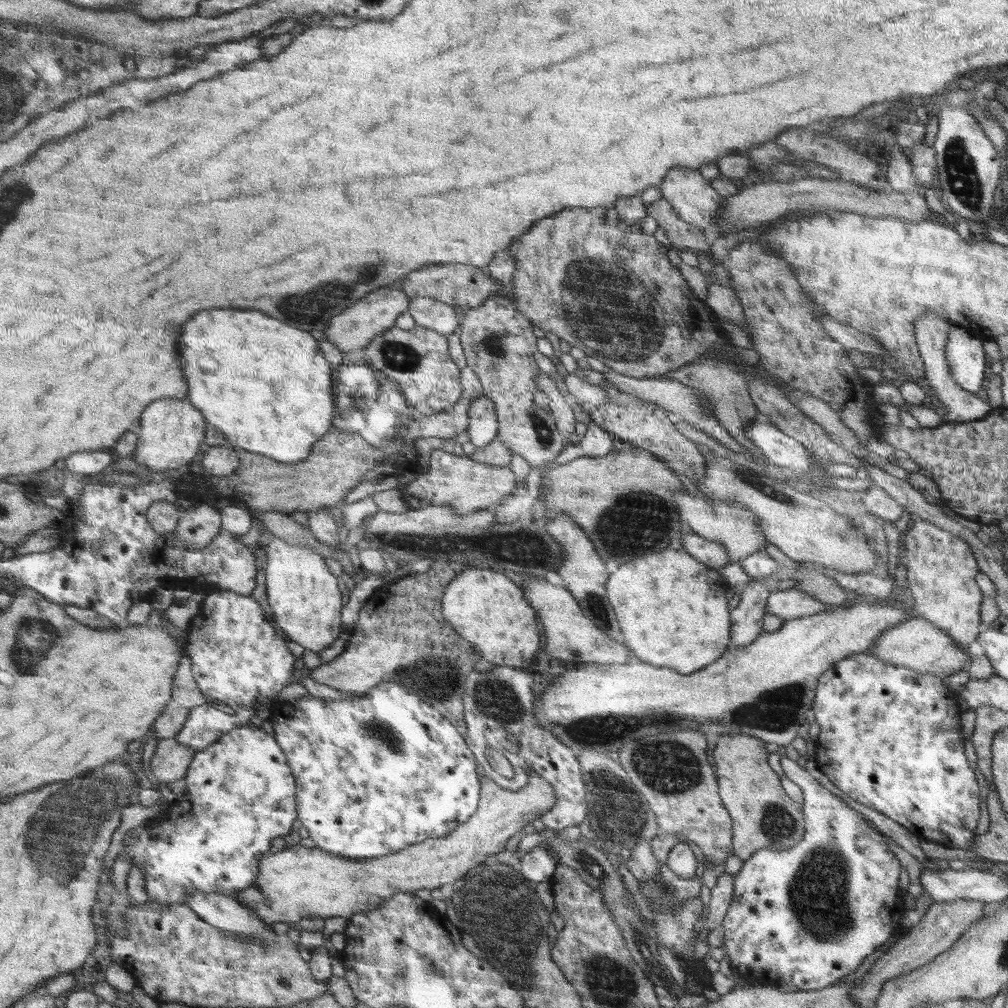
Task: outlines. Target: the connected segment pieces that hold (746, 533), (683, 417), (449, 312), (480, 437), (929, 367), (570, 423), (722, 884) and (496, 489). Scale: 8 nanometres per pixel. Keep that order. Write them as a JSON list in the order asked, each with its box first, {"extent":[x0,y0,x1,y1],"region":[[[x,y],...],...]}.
[{"extent":[673,491,767,563],"region":[[[676,491],[673,494],[675,512],[689,532],[699,534],[710,542],[719,542],[726,549],[729,562],[739,563],[755,552],[764,550],[767,538],[757,521],[757,516],[742,505],[720,499],[706,500],[690,493]]]},{"extent":[572,367,756,462],"region":[[[577,367],[572,372],[580,378],[580,380],[589,382],[590,384],[601,386],[601,384],[606,381],[612,383],[618,390],[628,393],[629,395],[634,395],[639,400],[655,403],[656,406],[662,408],[668,415],[675,415],[678,420],[693,425],[694,428],[713,436],[718,443],[722,443],[722,445],[730,448],[736,454],[739,454],[752,462],[756,461],[754,456],[752,456],[744,447],[740,446],[738,442],[734,442],[734,440],[730,438],[730,434],[720,426],[720,423],[715,419],[714,415],[705,415],[703,413],[701,402],[690,387],[684,386],[680,381],[670,378],[669,375],[652,378],[632,378],[613,371],[612,369],[609,369],[607,373],[600,373],[594,369],[587,370],[581,369],[580,367]]]},{"extent":[409,297,458,334],"region":[[[416,297],[409,302],[409,313],[417,325],[436,332],[452,334],[458,326],[458,318],[452,306],[429,297]]]},{"extent":[467,393,499,447],"region":[[[484,393],[475,396],[470,403],[468,416],[467,431],[470,442],[476,447],[484,447],[494,442],[499,427],[494,401]]]},{"extent":[916,314,990,423],"region":[[[926,314],[921,319],[916,320],[916,339],[917,347],[920,349],[920,356],[925,363],[925,375],[932,390],[943,403],[943,410],[946,411],[948,422],[961,423],[978,419],[983,419],[988,415],[990,404],[982,402],[980,398],[974,398],[970,391],[960,388],[956,380],[953,379],[952,372],[949,371],[949,363],[946,360],[945,348],[949,340],[948,321]]]},{"extent":[537,371,578,446],"region":[[[538,371],[537,374],[537,387],[549,397],[550,402],[547,407],[553,412],[554,420],[558,428],[561,428],[562,436],[566,438],[566,446],[570,446],[572,443],[570,443],[571,437],[569,436],[576,431],[578,422],[566,400],[567,395],[558,383],[542,371]]]},{"extent":[708,873,734,930],"region":[[[722,873],[718,877],[716,887],[711,888],[711,899],[708,904],[708,930],[721,927],[724,915],[728,912],[731,900],[733,899],[734,875]]]},{"extent":[400,450,517,514],"region":[[[433,450],[426,473],[416,474],[400,488],[402,500],[412,510],[430,505],[449,506],[456,514],[470,514],[477,509],[496,506],[504,496],[517,489],[516,475],[507,466],[492,466],[472,460],[466,454],[456,456],[444,450]]]}]

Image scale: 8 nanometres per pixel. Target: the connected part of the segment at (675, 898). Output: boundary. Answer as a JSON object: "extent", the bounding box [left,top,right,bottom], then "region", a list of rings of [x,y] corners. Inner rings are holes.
{"extent":[639,862,702,914],"region":[[[659,862],[659,873],[653,879],[639,881],[639,890],[652,911],[669,914],[689,898],[702,896],[702,879],[678,876],[665,862]]]}

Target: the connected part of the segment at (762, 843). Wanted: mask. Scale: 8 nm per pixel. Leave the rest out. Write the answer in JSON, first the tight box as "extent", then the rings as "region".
{"extent":[712,734,805,862],"region":[[[724,734],[715,739],[716,747],[712,750],[714,762],[717,764],[720,798],[724,808],[732,819],[732,834],[734,834],[734,856],[742,862],[751,858],[764,848],[768,850],[788,850],[797,846],[805,834],[805,813],[803,803],[797,803],[782,790],[778,774],[768,766],[768,753],[764,750],[766,742],[760,742],[758,737],[747,734]]]}

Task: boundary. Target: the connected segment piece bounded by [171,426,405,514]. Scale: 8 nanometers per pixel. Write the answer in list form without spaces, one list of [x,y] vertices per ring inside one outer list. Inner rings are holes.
[[[341,426],[334,433],[327,435],[316,442],[314,452],[311,452],[308,458],[298,463],[283,463],[282,461],[274,460],[269,456],[264,456],[262,453],[255,453],[247,451],[245,448],[235,446],[236,450],[242,459],[241,467],[230,476],[216,476],[209,470],[206,470],[202,462],[189,463],[186,468],[180,470],[178,478],[171,480],[175,484],[175,489],[180,495],[188,495],[192,499],[192,506],[198,504],[207,504],[213,506],[221,511],[232,505],[238,505],[245,508],[251,514],[256,512],[274,511],[278,513],[285,513],[300,511],[309,513],[310,511],[317,511],[323,507],[332,506],[344,498],[345,494],[362,482],[362,476],[376,466],[376,460],[382,460],[386,454],[398,452],[400,448],[404,447],[404,438],[393,438],[386,441],[382,447],[372,447],[360,435],[348,432],[344,426]],[[199,480],[210,482],[210,491],[201,491],[195,484]]]

